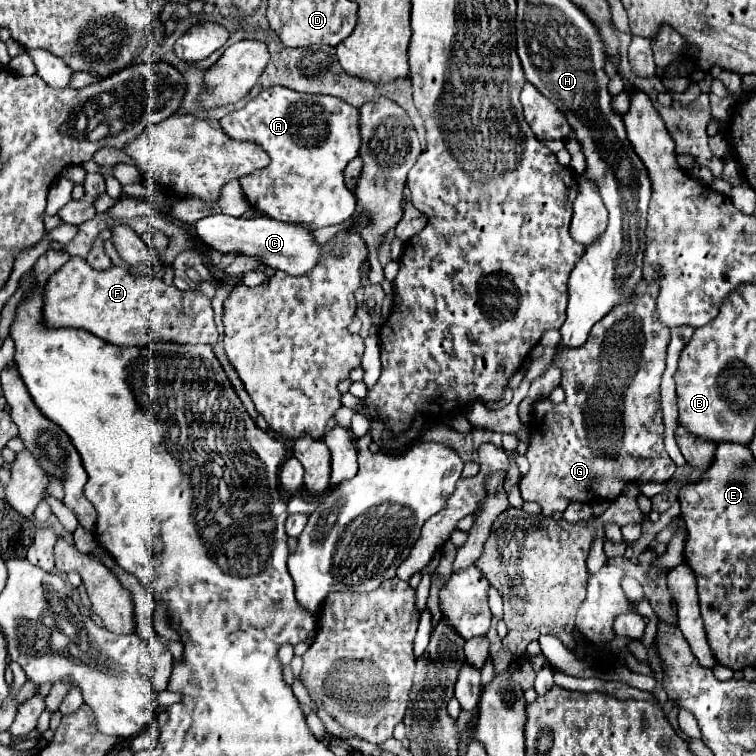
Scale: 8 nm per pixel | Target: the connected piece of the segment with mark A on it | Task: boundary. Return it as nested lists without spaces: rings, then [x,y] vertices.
[[[271,86],[259,92],[257,98],[245,104],[245,108],[235,110],[221,118],[223,130],[235,138],[235,140],[251,140],[255,144],[261,144],[263,150],[271,156],[271,164],[263,170],[257,170],[249,176],[245,176],[241,182],[241,188],[257,210],[263,214],[275,218],[275,220],[287,220],[287,222],[303,222],[309,224],[309,228],[323,228],[331,224],[345,222],[355,212],[355,196],[347,188],[343,170],[345,166],[359,154],[359,110],[345,100],[339,100],[335,96],[323,96],[323,94],[303,94],[295,92],[283,86]]]

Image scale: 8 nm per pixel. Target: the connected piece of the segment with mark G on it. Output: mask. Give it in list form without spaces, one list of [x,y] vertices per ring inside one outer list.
[[[639,282],[635,298],[613,308],[601,318],[589,332],[589,338],[579,348],[561,348],[555,354],[555,364],[563,370],[561,388],[565,390],[565,402],[553,404],[539,400],[533,404],[531,416],[531,442],[529,442],[529,472],[521,478],[519,490],[525,502],[537,502],[543,516],[565,512],[573,502],[595,504],[597,500],[615,500],[623,488],[625,478],[619,474],[627,470],[627,464],[637,462],[637,480],[665,482],[675,472],[673,460],[663,448],[663,424],[659,408],[659,384],[665,372],[665,354],[669,330],[655,316],[655,296],[659,288],[655,284]]]

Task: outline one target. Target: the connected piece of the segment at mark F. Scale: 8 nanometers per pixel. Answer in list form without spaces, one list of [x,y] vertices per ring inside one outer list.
[[[73,256],[67,264],[63,264],[45,284],[43,292],[43,324],[49,328],[81,328],[87,330],[101,340],[117,346],[143,346],[155,340],[177,340],[179,344],[209,344],[213,346],[219,340],[217,326],[213,322],[211,302],[199,292],[181,292],[175,286],[163,284],[157,276],[141,276],[135,278],[123,268],[109,270],[93,270],[85,258]]]

